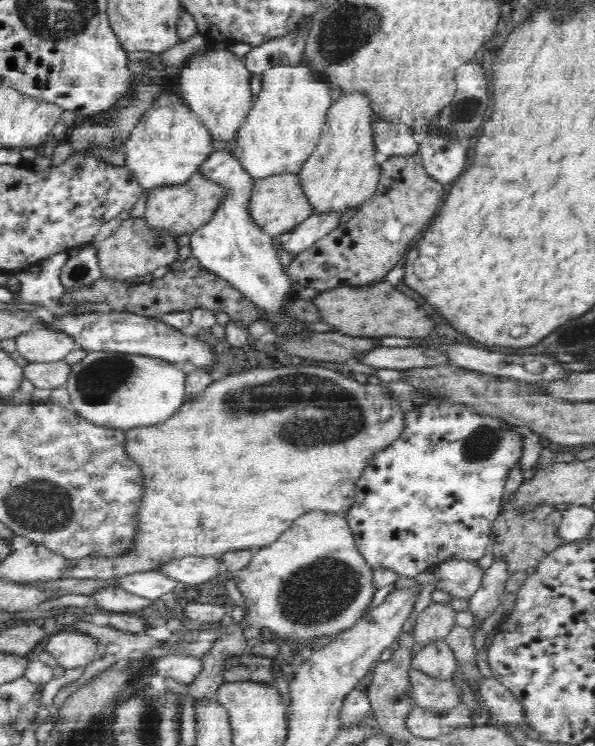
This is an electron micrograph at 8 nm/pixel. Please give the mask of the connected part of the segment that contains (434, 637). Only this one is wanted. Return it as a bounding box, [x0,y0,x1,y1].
[415,601,457,646]

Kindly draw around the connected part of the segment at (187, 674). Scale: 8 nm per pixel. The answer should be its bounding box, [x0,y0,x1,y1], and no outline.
[155,655,203,684]

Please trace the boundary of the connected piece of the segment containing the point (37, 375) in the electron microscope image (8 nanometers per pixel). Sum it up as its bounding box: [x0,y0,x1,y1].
[23,358,71,389]

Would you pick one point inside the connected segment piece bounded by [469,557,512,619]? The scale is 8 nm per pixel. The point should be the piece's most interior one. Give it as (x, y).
(484, 601)

